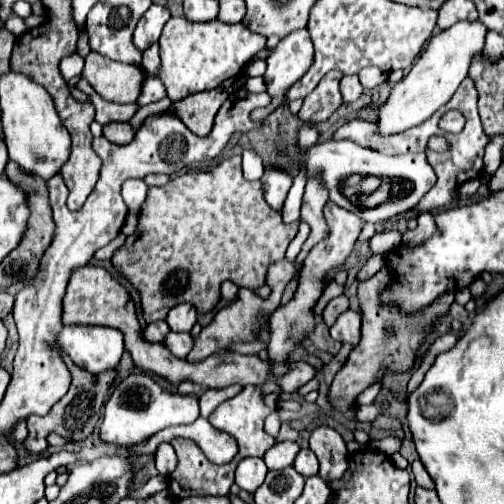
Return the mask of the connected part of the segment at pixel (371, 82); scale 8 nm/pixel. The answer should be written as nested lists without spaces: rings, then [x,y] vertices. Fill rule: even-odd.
[[[369,66],[359,72],[358,78],[363,88],[376,88],[378,84],[382,84],[382,82],[388,80],[388,74],[384,74],[377,67]]]

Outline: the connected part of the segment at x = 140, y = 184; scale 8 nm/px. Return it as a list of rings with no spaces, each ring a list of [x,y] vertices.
[[[126,180],[122,186],[122,198],[128,206],[130,214],[138,214],[144,200],[146,200],[146,190],[148,186],[144,184],[144,180]]]

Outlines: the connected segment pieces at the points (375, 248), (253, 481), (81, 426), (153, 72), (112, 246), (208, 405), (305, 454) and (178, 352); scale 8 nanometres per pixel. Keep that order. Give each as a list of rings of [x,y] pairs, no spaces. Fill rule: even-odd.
[[[388,230],[388,232],[376,232],[370,238],[370,248],[374,254],[384,254],[384,252],[392,252],[394,248],[398,248],[398,244],[402,242],[402,236],[398,230]]]
[[[244,458],[236,468],[236,484],[242,490],[248,490],[254,494],[258,486],[264,482],[266,472],[268,468],[262,458]]]
[[[64,354],[64,362],[72,374],[72,386],[70,390],[52,406],[52,410],[46,414],[46,416],[28,416],[26,422],[28,422],[28,438],[24,440],[24,448],[28,452],[34,452],[34,454],[42,454],[50,448],[48,444],[48,436],[52,432],[72,440],[72,442],[82,442],[86,440],[98,420],[102,418],[102,410],[104,410],[104,396],[108,394],[108,390],[112,388],[112,382],[118,378],[118,372],[116,370],[106,370],[106,372],[100,372],[100,374],[90,374],[88,370],[76,366],[68,354]]]
[[[156,42],[148,50],[142,52],[142,66],[148,72],[148,76],[158,76],[160,58],[158,58],[158,44]]]
[[[120,232],[110,244],[106,244],[102,250],[98,250],[96,252],[96,260],[112,260],[112,254],[116,252],[116,250],[120,250],[120,246],[126,242],[126,236]]]
[[[234,384],[234,386],[222,388],[222,390],[206,390],[206,392],[200,396],[200,416],[202,416],[202,418],[208,418],[218,404],[222,404],[222,402],[228,400],[228,398],[234,398],[236,394],[240,394],[242,388],[244,388],[244,386]]]
[[[302,448],[294,460],[294,468],[302,474],[302,476],[316,476],[318,474],[318,460],[316,454],[310,448]]]
[[[170,332],[164,340],[164,346],[176,356],[176,358],[186,358],[192,350],[194,336],[188,332]]]

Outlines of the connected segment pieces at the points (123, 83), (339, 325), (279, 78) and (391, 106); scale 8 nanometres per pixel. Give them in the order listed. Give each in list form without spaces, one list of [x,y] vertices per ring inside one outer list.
[[[90,52],[86,56],[82,78],[86,78],[104,100],[128,104],[138,100],[146,74],[140,66],[114,62],[96,52]]]
[[[348,308],[342,312],[336,320],[336,324],[330,328],[330,336],[340,342],[358,344],[360,342],[360,312]]]
[[[296,30],[282,38],[272,54],[266,58],[268,70],[264,74],[266,92],[272,98],[270,108],[286,104],[286,92],[292,82],[298,82],[312,66],[312,40],[308,30]]]
[[[476,20],[476,22],[456,22],[452,28],[432,36],[430,44],[418,58],[416,66],[410,70],[410,74],[402,82],[394,86],[388,100],[380,106],[378,110],[380,134],[404,132],[412,126],[422,124],[438,108],[442,108],[458,90],[460,82],[468,76],[468,66],[472,64],[472,58],[476,58],[476,54],[484,50],[486,34],[488,34],[488,26]]]

